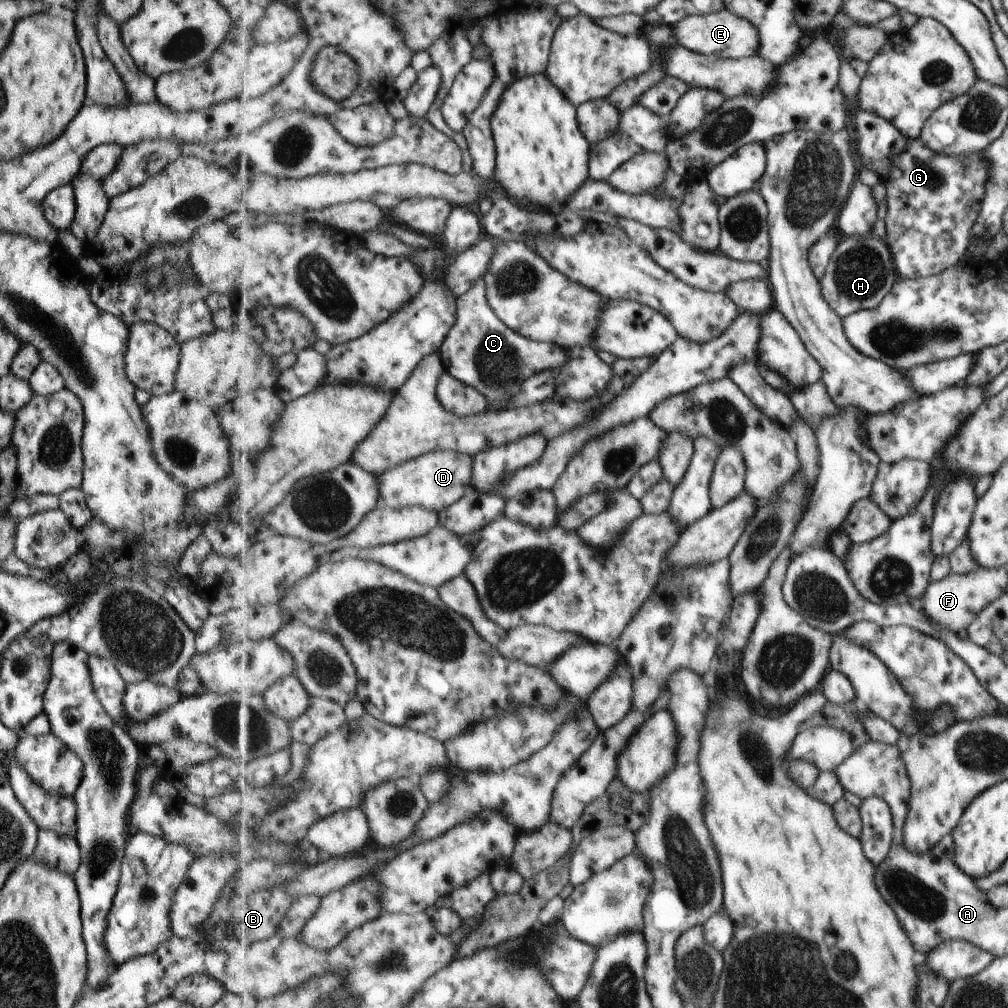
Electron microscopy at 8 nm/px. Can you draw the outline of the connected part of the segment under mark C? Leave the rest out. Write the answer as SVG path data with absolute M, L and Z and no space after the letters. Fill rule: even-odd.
M483 279L474 284L469 292L459 297L458 304L458 320L450 331L450 335L443 342L443 347L439 353L443 366L447 373L450 373L457 380L461 380L464 384L478 389L487 400L493 400L495 404L509 404L513 400L513 395L521 390L523 380L535 376L537 372L552 369L556 371L557 368L563 368L563 364L567 364L567 360L570 359L568 350L562 348L561 345L539 343L509 328L490 304L487 284Z

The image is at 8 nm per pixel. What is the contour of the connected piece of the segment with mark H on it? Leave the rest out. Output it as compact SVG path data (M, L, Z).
M872 234L841 241L821 284L825 300L844 319L855 312L878 308L899 280L889 245Z

